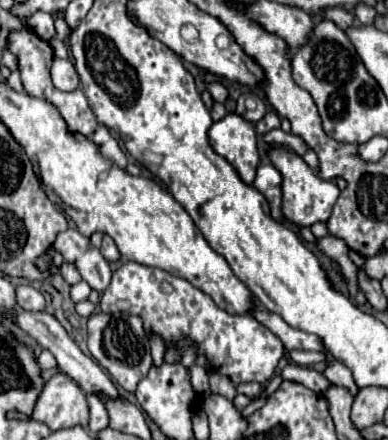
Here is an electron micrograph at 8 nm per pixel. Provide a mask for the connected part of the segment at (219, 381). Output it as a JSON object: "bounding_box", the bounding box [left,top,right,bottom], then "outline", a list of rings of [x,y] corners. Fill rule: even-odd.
{"bounding_box":[209,372,237,400],"outline":[[[213,372],[209,376],[210,390],[214,394],[219,394],[230,400],[233,400],[237,395],[237,390],[233,382],[224,375]]]}

